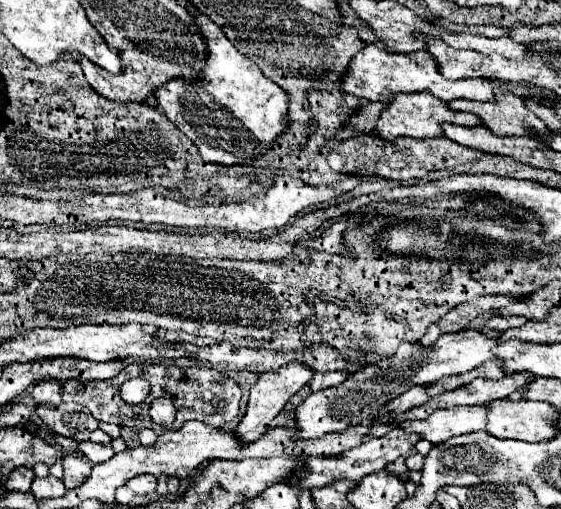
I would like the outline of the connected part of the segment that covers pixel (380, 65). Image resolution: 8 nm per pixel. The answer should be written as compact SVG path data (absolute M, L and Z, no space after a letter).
M374 42L354 56L354 60L350 62L348 74L344 76L342 90L358 98L378 100L378 102L390 102L394 100L396 94L412 94L412 92L430 92L446 102L452 102L458 98L494 102L496 100L494 90L500 88L502 84L504 82L486 80L486 78L448 82L442 78L442 74L438 72L438 64L434 64L434 58L426 50L418 50L410 54L394 54L394 52L386 52L386 48L382 48L382 42Z

